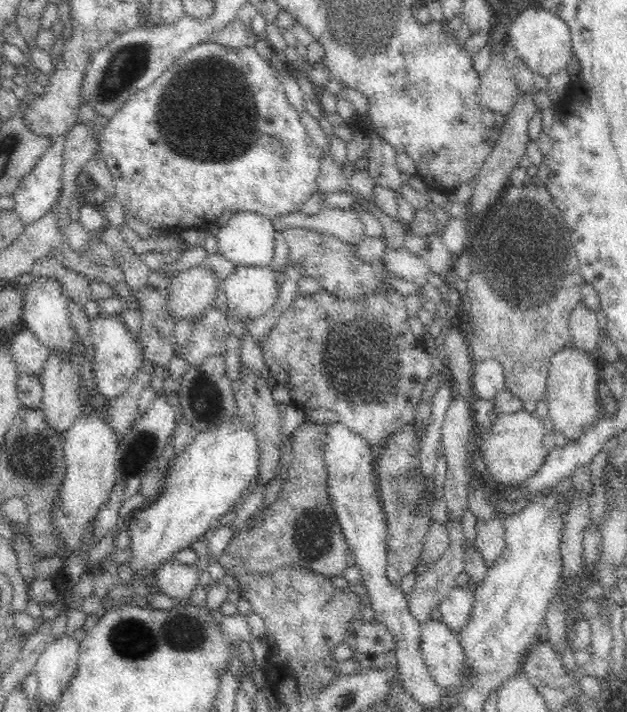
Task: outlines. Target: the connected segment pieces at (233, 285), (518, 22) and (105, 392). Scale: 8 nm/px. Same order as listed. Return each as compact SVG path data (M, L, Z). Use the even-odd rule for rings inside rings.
M270 266L266 268L237 267L234 273L223 279L222 292L226 298L224 317L232 323L242 324L246 328L247 322L256 321L273 309L273 305L279 293L280 277L272 272Z
M533 8L523 10L507 32L505 40L514 47L517 58L540 77L548 78L566 69L574 58L570 27L560 15L552 11Z
M120 313L107 314L92 320L90 335L90 340L95 346L95 363L92 363L96 370L95 393L100 401L118 398L132 386L134 376L144 366L144 347L136 339L136 335L128 329Z

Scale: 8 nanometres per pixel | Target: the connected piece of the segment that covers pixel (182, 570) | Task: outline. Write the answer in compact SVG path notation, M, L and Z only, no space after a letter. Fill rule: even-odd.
M176 560L166 562L154 576L153 587L168 598L180 603L189 602L199 584L199 570Z

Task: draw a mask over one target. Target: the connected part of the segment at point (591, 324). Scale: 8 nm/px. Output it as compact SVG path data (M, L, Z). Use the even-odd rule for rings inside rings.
M580 304L570 316L571 346L595 357L599 354L602 334L598 327L596 313Z

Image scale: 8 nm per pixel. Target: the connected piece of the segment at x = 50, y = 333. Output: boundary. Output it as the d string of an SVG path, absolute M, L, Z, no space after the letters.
M54 276L34 277L33 281L27 285L24 295L25 302L21 320L26 323L28 330L32 331L37 339L48 347L48 350L54 349L54 351L66 351L66 353L71 351L69 348L74 329L71 327L71 313L62 281Z

